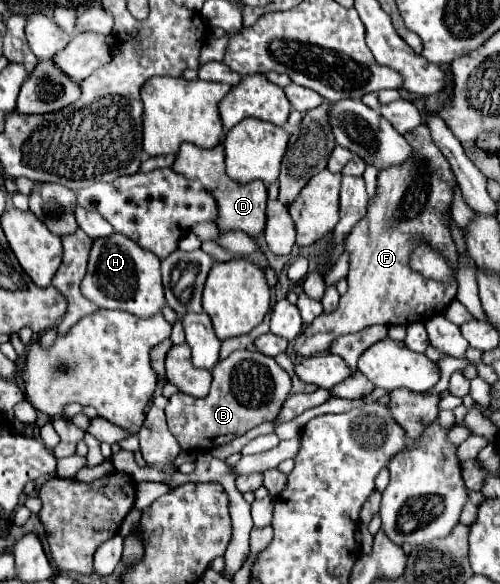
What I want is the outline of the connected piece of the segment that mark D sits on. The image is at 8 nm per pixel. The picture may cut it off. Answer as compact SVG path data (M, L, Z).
M183 143L179 153L177 153L177 159L173 163L173 171L183 173L191 179L193 177L199 179L205 185L205 189L215 197L217 207L219 207L217 225L219 225L221 231L239 229L239 231L245 231L251 237L257 237L265 227L265 203L267 203L265 201L265 185L259 179L255 179L251 183L237 183L237 181L227 179L223 159L225 159L225 153L223 153L221 143L211 147L211 149L201 149L197 145Z

